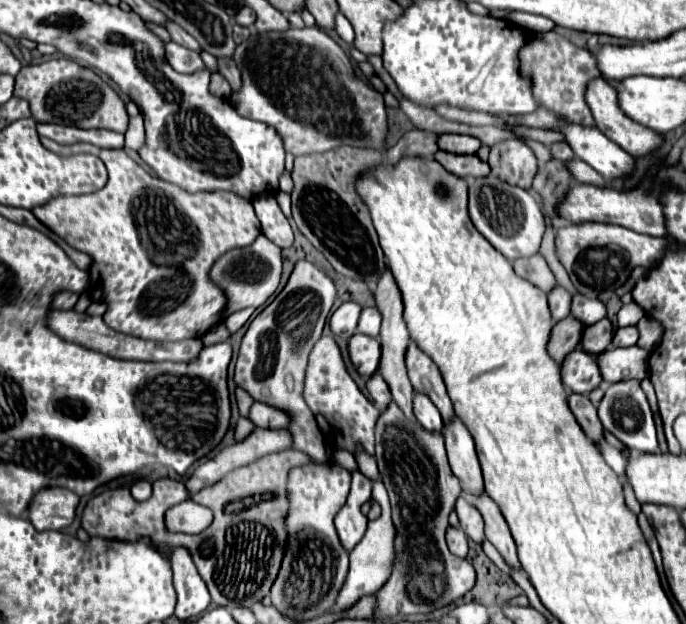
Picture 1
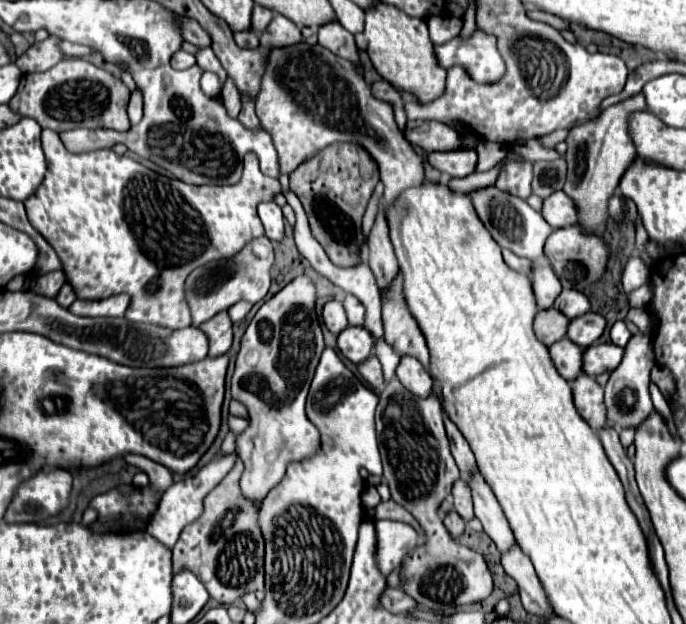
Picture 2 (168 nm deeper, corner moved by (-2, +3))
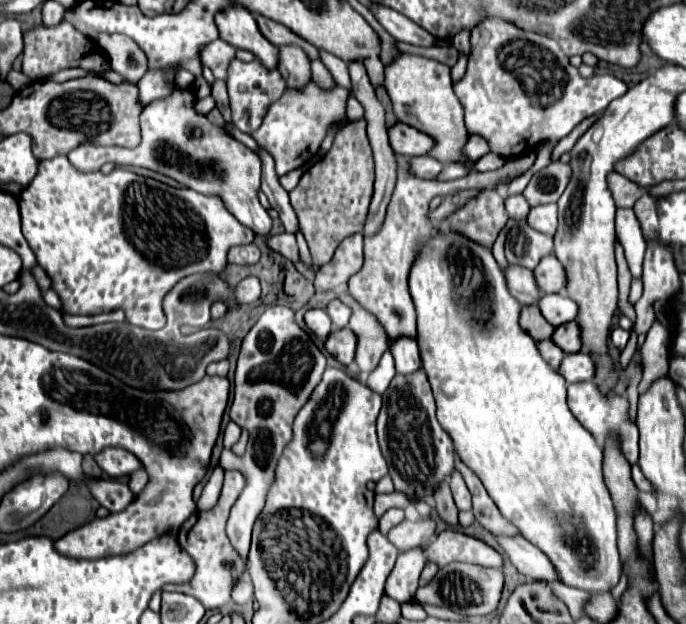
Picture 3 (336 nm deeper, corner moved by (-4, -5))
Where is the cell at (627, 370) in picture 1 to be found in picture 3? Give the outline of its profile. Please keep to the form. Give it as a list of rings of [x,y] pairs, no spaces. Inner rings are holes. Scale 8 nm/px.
[[[584,352],[566,354],[564,362],[558,368],[558,374],[564,376],[566,384],[592,380],[594,378],[594,360],[588,354],[584,354]]]

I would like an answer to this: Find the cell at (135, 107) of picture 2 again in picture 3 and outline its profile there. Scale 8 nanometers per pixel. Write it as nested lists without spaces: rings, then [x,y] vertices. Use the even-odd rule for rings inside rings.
[[[148,70],[138,82],[138,90],[142,104],[150,104],[154,100],[166,98],[174,90],[174,74],[164,70]]]

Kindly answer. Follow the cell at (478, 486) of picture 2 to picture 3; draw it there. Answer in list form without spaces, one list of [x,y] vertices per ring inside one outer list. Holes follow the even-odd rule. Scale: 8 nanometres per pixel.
[[[498,538],[508,560],[518,568],[526,580],[546,580],[558,582],[558,572],[548,560],[548,556],[532,546],[526,538]]]

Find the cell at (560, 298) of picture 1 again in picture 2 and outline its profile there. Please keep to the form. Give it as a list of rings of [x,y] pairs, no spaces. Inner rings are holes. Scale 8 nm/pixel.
[[[534,266],[534,274],[532,274],[532,282],[534,282],[534,294],[538,298],[538,308],[540,310],[548,310],[554,306],[554,300],[560,296],[562,292],[562,284],[558,280],[558,276],[554,274],[554,270],[550,266]]]

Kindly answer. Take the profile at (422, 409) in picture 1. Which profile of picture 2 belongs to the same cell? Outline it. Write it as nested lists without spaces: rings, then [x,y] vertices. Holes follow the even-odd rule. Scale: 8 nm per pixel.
[[[402,358],[396,370],[402,386],[412,392],[418,398],[430,398],[432,396],[432,378],[414,362],[414,358]]]

